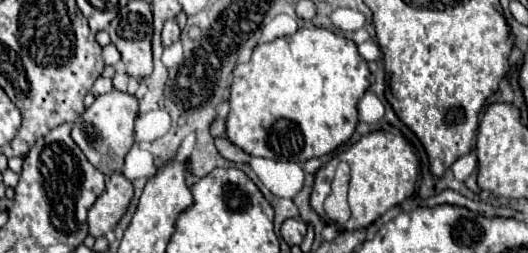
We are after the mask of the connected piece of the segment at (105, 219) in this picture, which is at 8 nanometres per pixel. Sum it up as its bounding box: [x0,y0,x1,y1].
[89,173,133,237]

